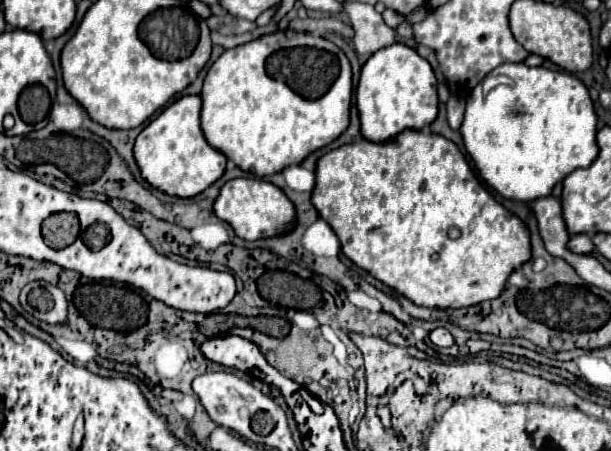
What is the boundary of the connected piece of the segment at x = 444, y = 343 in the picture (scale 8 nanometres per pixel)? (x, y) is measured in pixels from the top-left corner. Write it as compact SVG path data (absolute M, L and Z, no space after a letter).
M444 327L434 329L434 331L430 333L430 341L432 341L436 347L450 347L450 345L454 345L454 339L452 339L450 331L444 329Z

